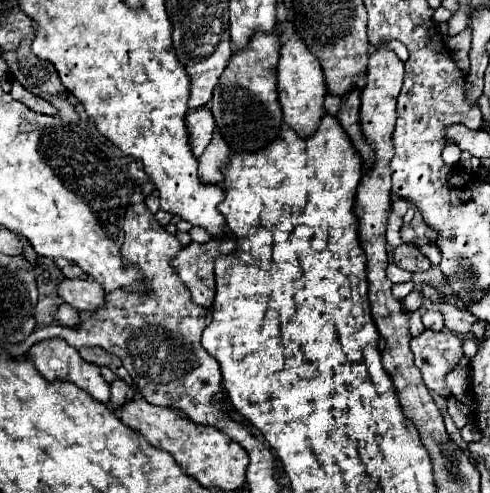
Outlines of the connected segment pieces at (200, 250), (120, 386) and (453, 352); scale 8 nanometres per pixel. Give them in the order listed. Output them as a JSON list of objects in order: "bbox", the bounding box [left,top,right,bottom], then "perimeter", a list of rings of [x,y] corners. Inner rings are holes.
[{"bbox":[171,234,237,308],"perimeter":[[[225,234],[223,238],[211,238],[205,244],[191,242],[171,260],[179,278],[191,290],[195,304],[211,308],[215,298],[215,258],[231,254],[235,252],[235,248],[237,246],[233,234]]]},{"bbox":[111,380,135,410],"perimeter":[[[115,380],[113,384],[111,384],[111,406],[115,408],[115,410],[119,410],[123,404],[127,404],[127,402],[131,402],[135,398],[135,392],[123,382],[123,380]]]},{"bbox":[411,330,463,398],"perimeter":[[[425,330],[411,340],[411,352],[415,356],[415,366],[423,374],[425,386],[443,398],[451,398],[445,376],[463,358],[463,338],[449,330]]]}]

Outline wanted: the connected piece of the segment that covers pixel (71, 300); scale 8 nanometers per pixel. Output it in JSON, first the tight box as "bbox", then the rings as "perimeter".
{"bbox":[57,280,105,310],"perimeter":[[[63,280],[57,286],[57,294],[75,310],[95,310],[105,296],[103,288],[95,280]]]}

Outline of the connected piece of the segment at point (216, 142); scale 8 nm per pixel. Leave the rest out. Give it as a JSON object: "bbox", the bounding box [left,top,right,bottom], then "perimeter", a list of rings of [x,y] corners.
{"bbox":[199,132,229,184],"perimeter":[[[213,132],[213,140],[209,142],[207,150],[199,156],[199,180],[203,184],[221,184],[221,166],[229,156],[229,146],[221,138],[219,132]]]}

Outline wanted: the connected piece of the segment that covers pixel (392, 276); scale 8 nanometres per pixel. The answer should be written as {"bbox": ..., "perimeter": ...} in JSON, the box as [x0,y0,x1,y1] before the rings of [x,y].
{"bbox":[387,264,411,284],"perimeter":[[[389,264],[387,266],[387,276],[393,284],[399,284],[399,282],[407,282],[411,278],[411,272],[407,270],[401,270],[397,264]]]}

